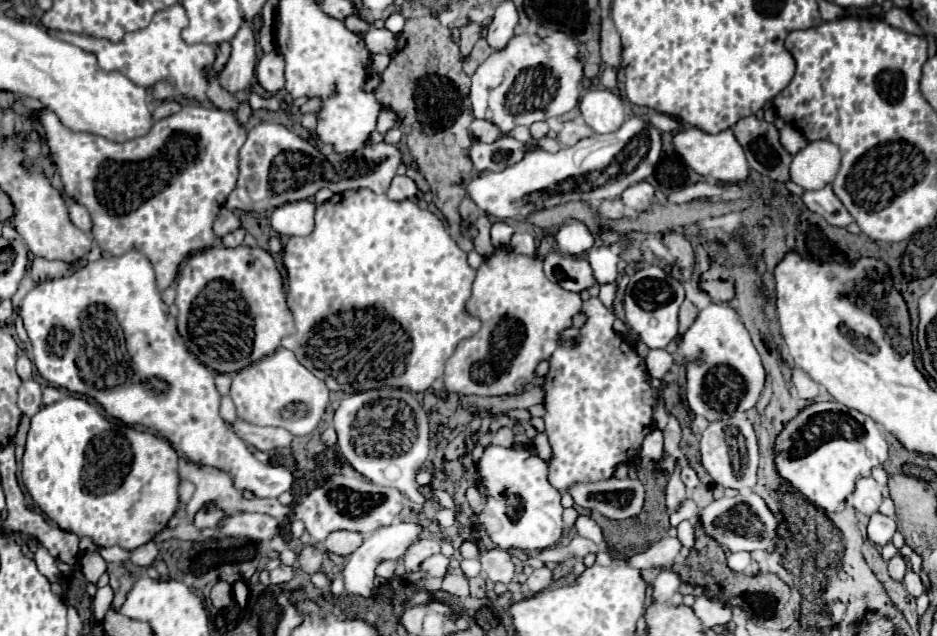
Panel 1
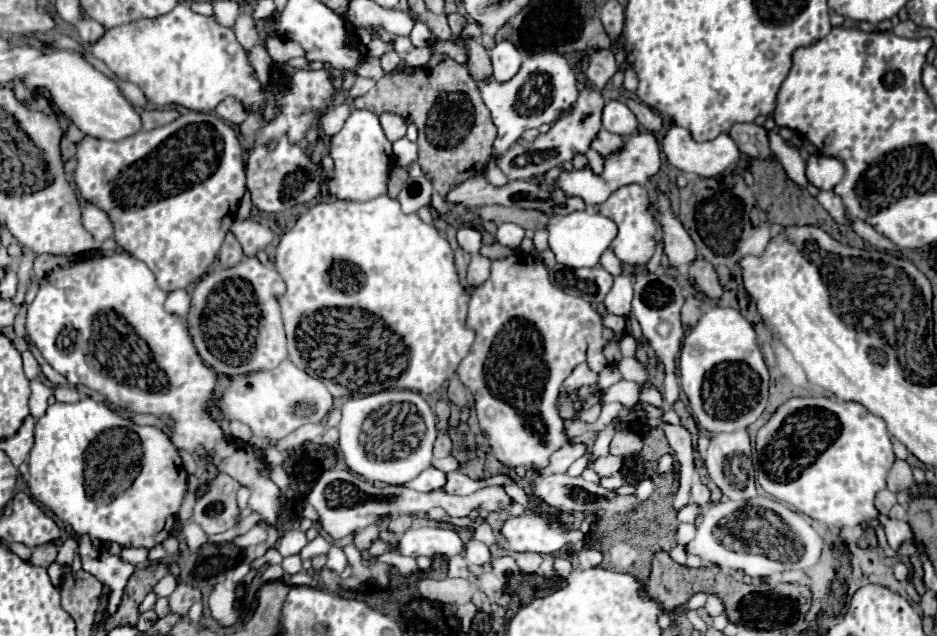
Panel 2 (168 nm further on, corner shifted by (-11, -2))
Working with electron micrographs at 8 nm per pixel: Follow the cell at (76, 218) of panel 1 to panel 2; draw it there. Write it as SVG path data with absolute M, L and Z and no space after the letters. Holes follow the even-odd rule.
M87 204L87 206L83 208L83 226L85 226L85 230L87 230L97 242L103 242L103 240L111 238L111 234L113 234L109 216L107 216L103 210L99 210L97 206L93 206L93 204Z

